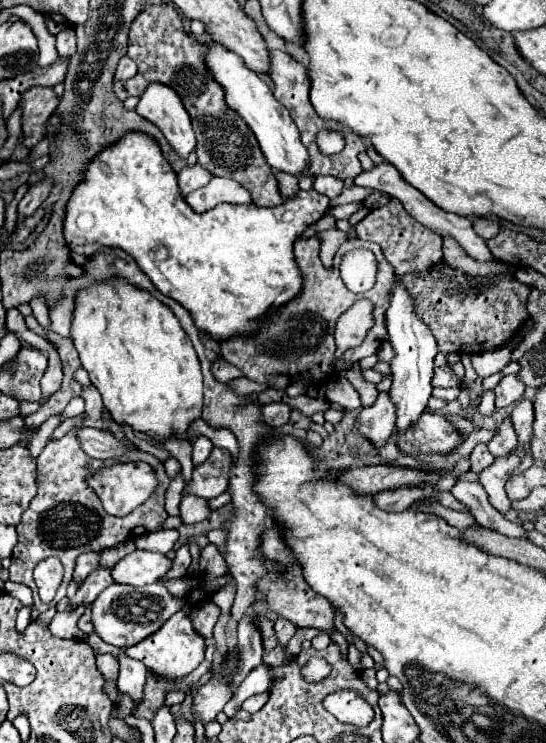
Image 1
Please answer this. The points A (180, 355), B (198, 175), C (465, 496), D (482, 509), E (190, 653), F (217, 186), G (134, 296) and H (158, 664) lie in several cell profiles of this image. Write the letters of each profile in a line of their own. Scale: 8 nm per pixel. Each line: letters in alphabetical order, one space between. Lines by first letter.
A G
B
C D
E H
F

